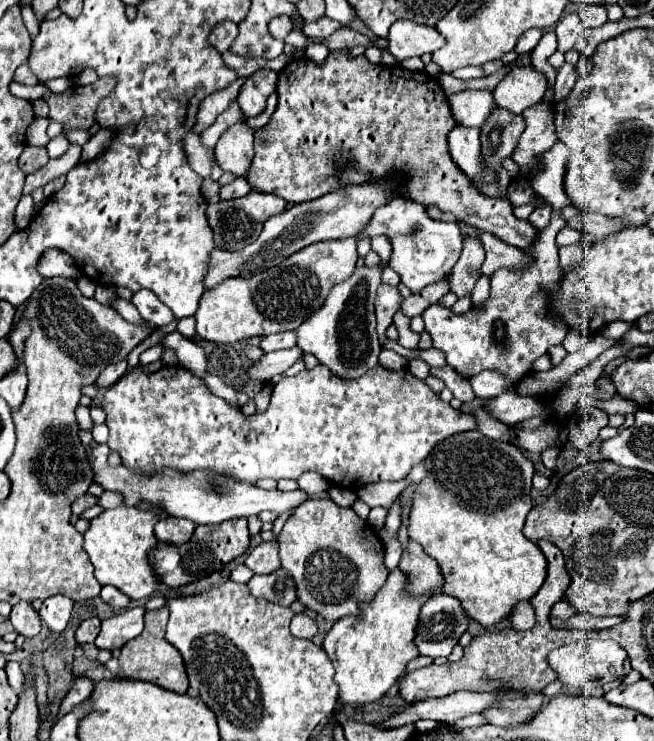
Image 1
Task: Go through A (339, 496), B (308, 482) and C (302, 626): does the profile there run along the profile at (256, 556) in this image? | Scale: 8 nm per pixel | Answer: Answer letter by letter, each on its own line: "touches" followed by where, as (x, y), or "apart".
A: apart
B: apart
C: apart

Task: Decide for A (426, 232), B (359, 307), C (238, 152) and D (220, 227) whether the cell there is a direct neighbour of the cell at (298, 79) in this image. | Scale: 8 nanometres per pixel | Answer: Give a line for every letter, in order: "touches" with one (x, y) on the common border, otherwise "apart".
A: touches (412, 199)
B: apart
C: touches (254, 153)
D: touches (272, 194)

